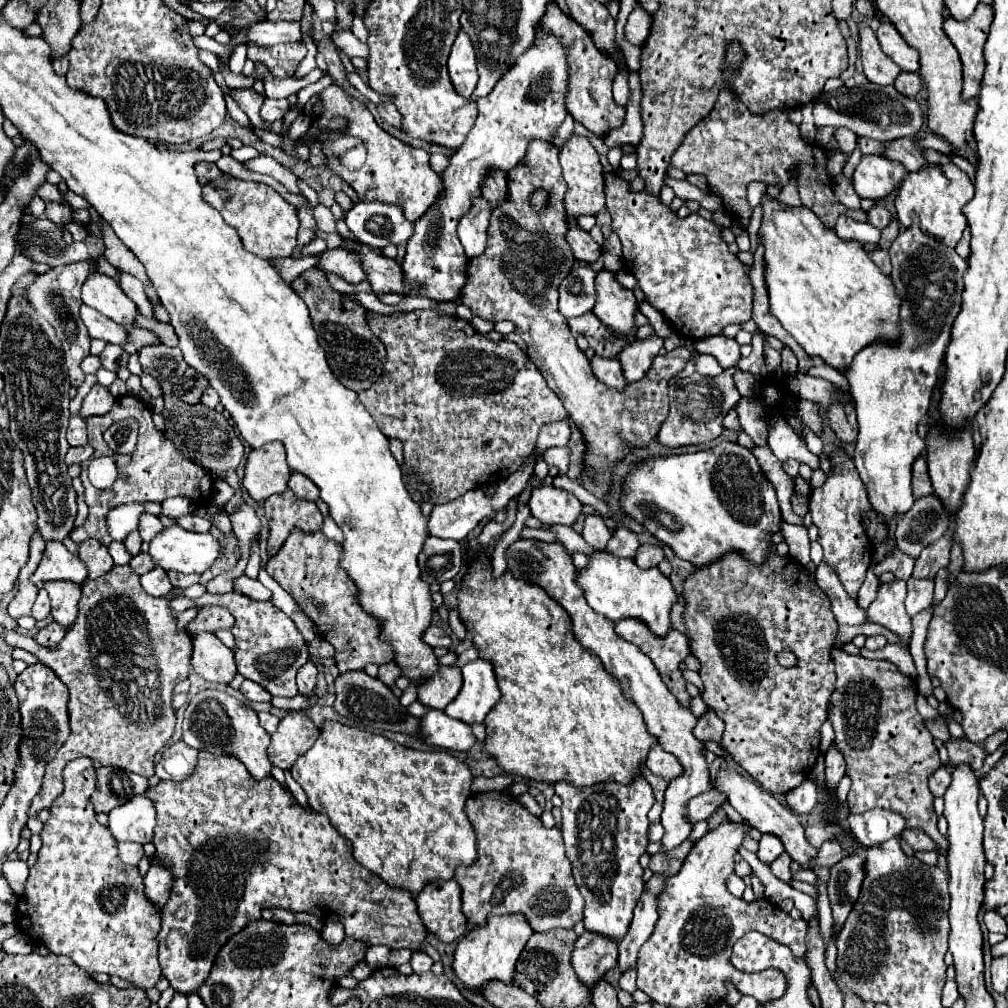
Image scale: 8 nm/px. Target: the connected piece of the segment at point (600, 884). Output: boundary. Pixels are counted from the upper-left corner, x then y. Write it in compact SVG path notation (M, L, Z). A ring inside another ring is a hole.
M637 775L633 783L629 785L621 785L615 781L603 781L603 783L589 785L589 787L573 787L567 781L557 781L553 787L555 787L555 793L563 799L561 831L563 831L563 841L565 841L565 855L573 865L575 883L585 899L585 919L583 919L585 929L619 943L629 929L633 909L645 885L639 857L645 853L645 847L649 843L647 841L647 827L649 827L647 813L651 805L655 803L651 785L641 775Z

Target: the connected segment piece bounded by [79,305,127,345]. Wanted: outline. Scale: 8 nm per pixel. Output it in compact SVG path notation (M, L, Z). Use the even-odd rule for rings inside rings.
M81 305L79 313L81 313L81 319L87 325L91 337L99 337L99 339L103 339L107 343L113 343L113 345L123 345L125 343L127 331L123 329L123 325L117 325L117 323L109 321L107 317L97 313L95 309L89 309L87 305Z

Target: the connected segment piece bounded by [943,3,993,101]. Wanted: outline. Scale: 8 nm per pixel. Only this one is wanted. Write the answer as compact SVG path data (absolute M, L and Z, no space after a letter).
M979 5L967 21L953 21L951 17L945 19L945 33L959 51L959 59L963 65L963 93L961 99L973 99L979 93L979 85L983 79L985 59L983 59L983 45L987 41L989 25L993 19L993 9L989 5Z

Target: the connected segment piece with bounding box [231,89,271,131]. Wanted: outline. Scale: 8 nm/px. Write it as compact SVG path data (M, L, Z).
M235 89L231 93L231 97L239 103L239 107L245 111L245 115L249 117L249 121L263 131L271 131L271 125L265 125L261 121L261 105L263 105L263 97L259 93L255 93L255 89Z

